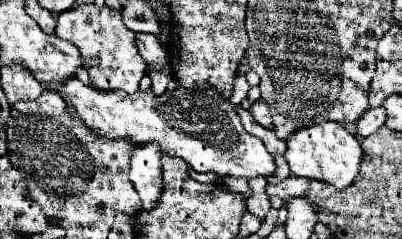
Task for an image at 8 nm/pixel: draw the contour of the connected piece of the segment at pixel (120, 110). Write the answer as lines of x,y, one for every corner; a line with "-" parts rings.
69,78
57,90
65,104
73,106
79,118
99,136
105,138
131,138
133,142
157,142
161,154
183,158
197,172
217,172
219,176
253,178
271,176
275,172
273,156
265,150
263,142
245,132
237,106
223,98
213,86
201,90
187,90
177,86
173,92
155,96
151,90
127,94
123,90
103,92
85,86
79,78

